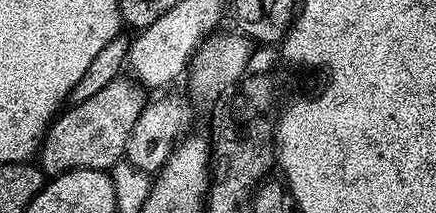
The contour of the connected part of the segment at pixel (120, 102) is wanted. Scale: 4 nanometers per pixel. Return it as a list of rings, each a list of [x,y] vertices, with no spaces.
[[[120,75],[115,81],[108,83],[104,91],[96,91],[96,95],[84,99],[84,103],[71,104],[65,111],[59,112],[50,122],[46,136],[42,138],[36,154],[37,164],[42,172],[47,175],[57,175],[66,173],[69,169],[104,169],[107,171],[113,169],[114,164],[126,156],[126,144],[132,135],[132,127],[136,127],[136,119],[140,119],[142,108],[145,107],[147,100],[148,93],[143,86],[129,76]]]

